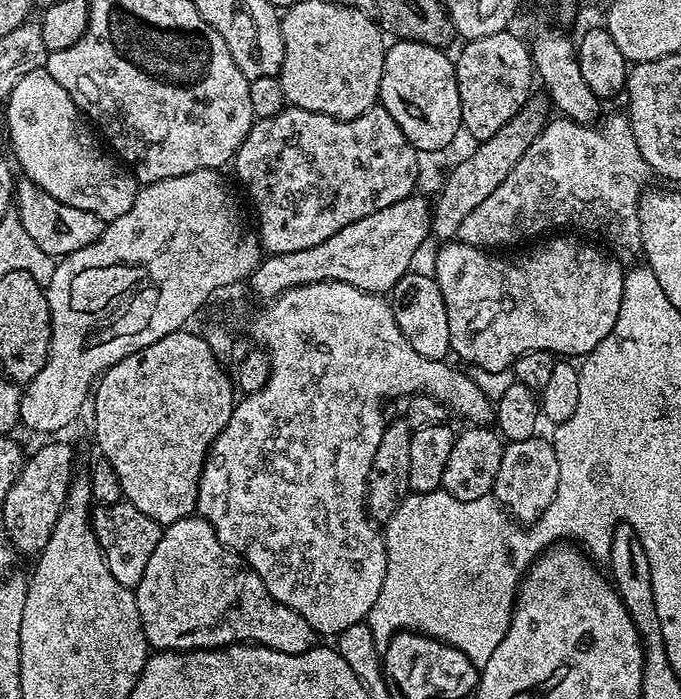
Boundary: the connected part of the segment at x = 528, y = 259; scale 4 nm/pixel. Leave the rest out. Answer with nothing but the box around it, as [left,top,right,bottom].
[434,234,626,372]

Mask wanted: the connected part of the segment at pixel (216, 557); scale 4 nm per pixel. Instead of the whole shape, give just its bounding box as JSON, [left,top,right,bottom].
[134,515,318,654]

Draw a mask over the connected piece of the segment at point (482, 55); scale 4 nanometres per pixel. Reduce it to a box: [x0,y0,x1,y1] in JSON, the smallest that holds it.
[454,30,533,142]

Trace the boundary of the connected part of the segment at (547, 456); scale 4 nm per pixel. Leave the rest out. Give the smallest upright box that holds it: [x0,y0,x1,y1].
[494,434,558,522]

